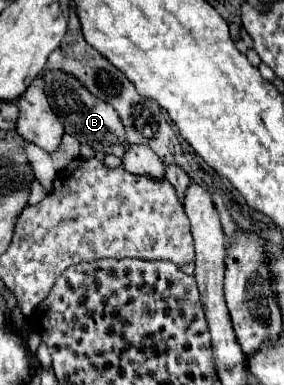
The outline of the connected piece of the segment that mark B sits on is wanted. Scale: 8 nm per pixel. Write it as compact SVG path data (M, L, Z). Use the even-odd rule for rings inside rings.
M50 70L50 74L42 76L42 88L46 92L48 102L52 104L52 110L58 114L60 124L64 126L64 132L72 134L80 144L90 144L96 152L102 154L112 154L112 156L122 156L126 150L126 140L124 140L124 128L114 112L114 108L102 100L98 100L94 94L88 92L80 80L72 78L72 74L64 74L60 70Z

